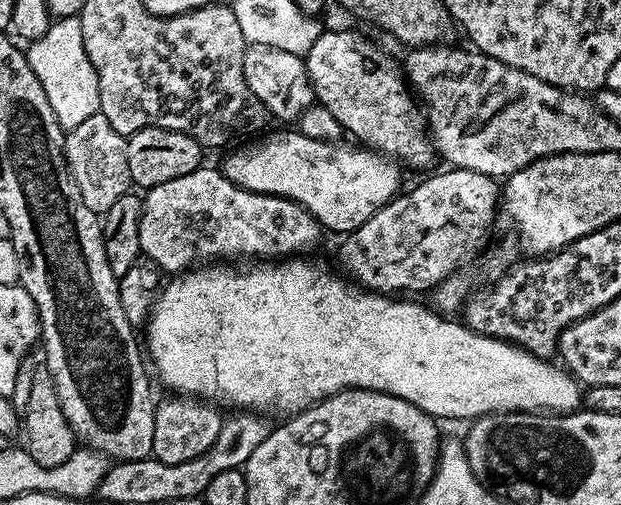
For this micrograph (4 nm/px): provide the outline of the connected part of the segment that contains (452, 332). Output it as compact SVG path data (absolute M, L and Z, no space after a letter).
M274 259L269 263L250 263L247 269L237 273L229 269L229 264L222 263L219 269L214 267L194 267L183 271L173 278L170 286L163 288L157 294L149 318L144 325L144 349L148 354L149 364L154 364L153 372L167 385L167 390L178 395L197 397L215 406L235 405L238 411L266 411L262 409L290 409L301 411L309 409L311 405L323 401L334 393L341 393L343 389L375 389L378 393L391 393L394 397L404 399L422 409L430 417L455 417L465 422L467 419L483 417L485 413L516 413L519 411L545 411L547 413L573 413L583 404L584 389L577 377L565 368L551 363L549 360L532 355L527 349L518 345L511 345L509 341L498 341L494 337L485 337L474 329L469 329L461 320L445 321L441 312L433 308L425 309L417 305L414 299L391 299L385 293L375 293L345 276L333 277L322 269L317 269L306 259Z

